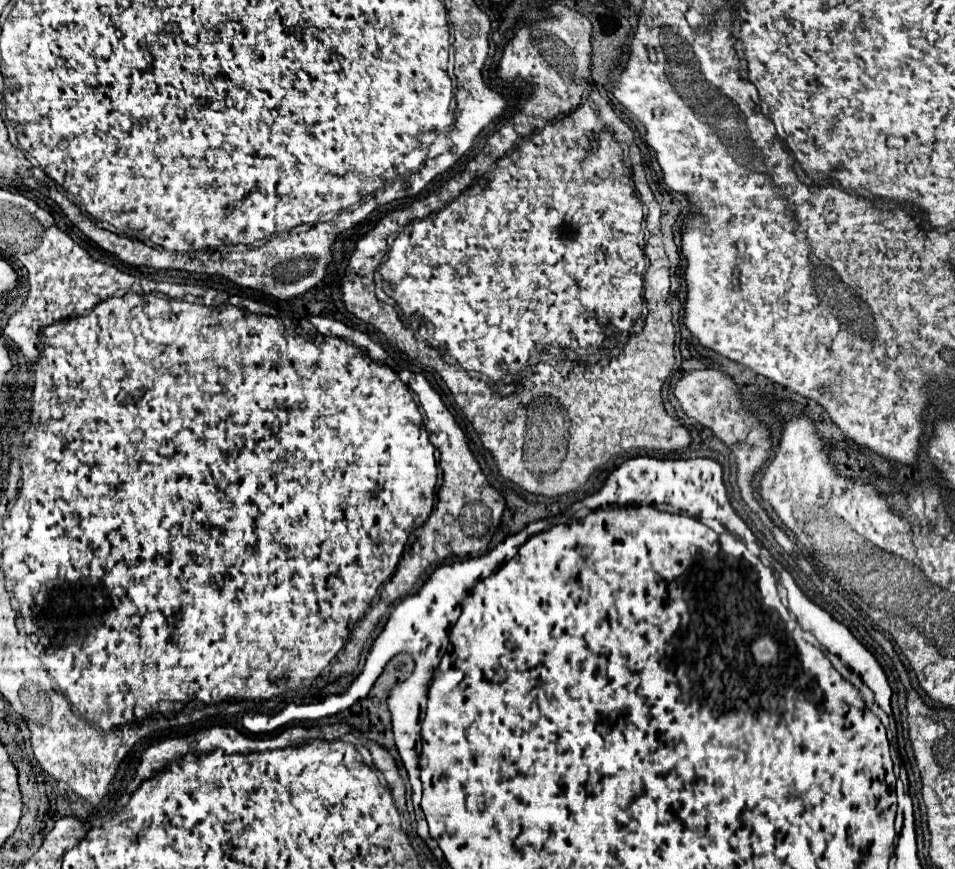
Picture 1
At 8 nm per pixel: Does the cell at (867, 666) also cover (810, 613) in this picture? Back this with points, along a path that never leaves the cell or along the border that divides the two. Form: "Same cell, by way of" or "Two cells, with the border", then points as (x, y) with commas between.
Same cell, by way of (839, 641)

